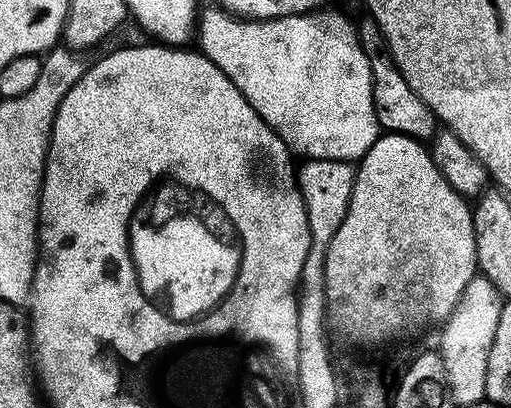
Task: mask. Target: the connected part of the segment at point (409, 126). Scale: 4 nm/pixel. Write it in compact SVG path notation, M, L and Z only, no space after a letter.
M364 17L364 20L358 23L358 30L361 47L370 61L373 101L381 128L393 135L409 135L411 139L421 141L431 140L438 130L436 114L424 104L418 93L414 93L414 89L410 89L410 85L406 85L406 77L402 77L398 65L388 53L388 44L384 41L380 26L372 18Z

